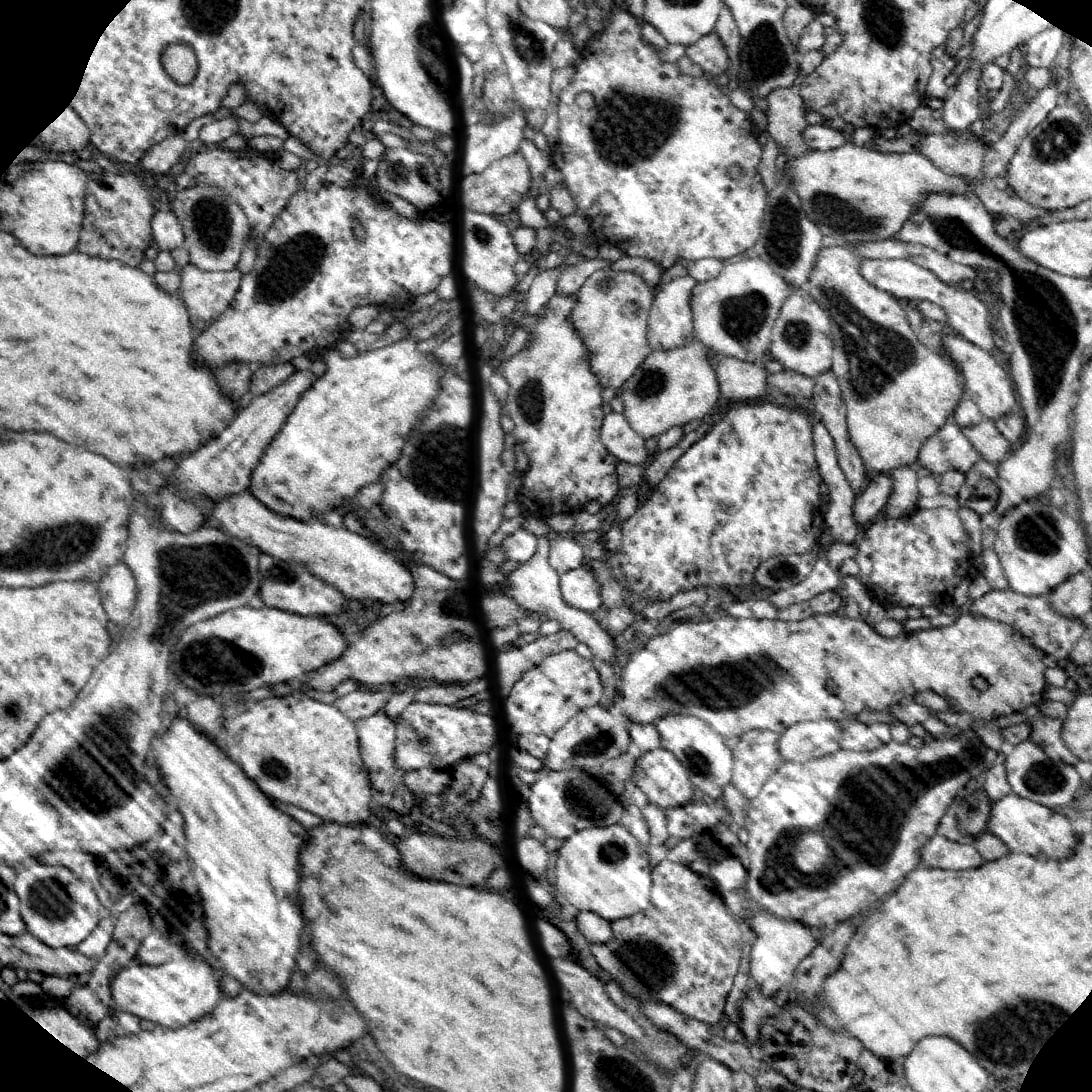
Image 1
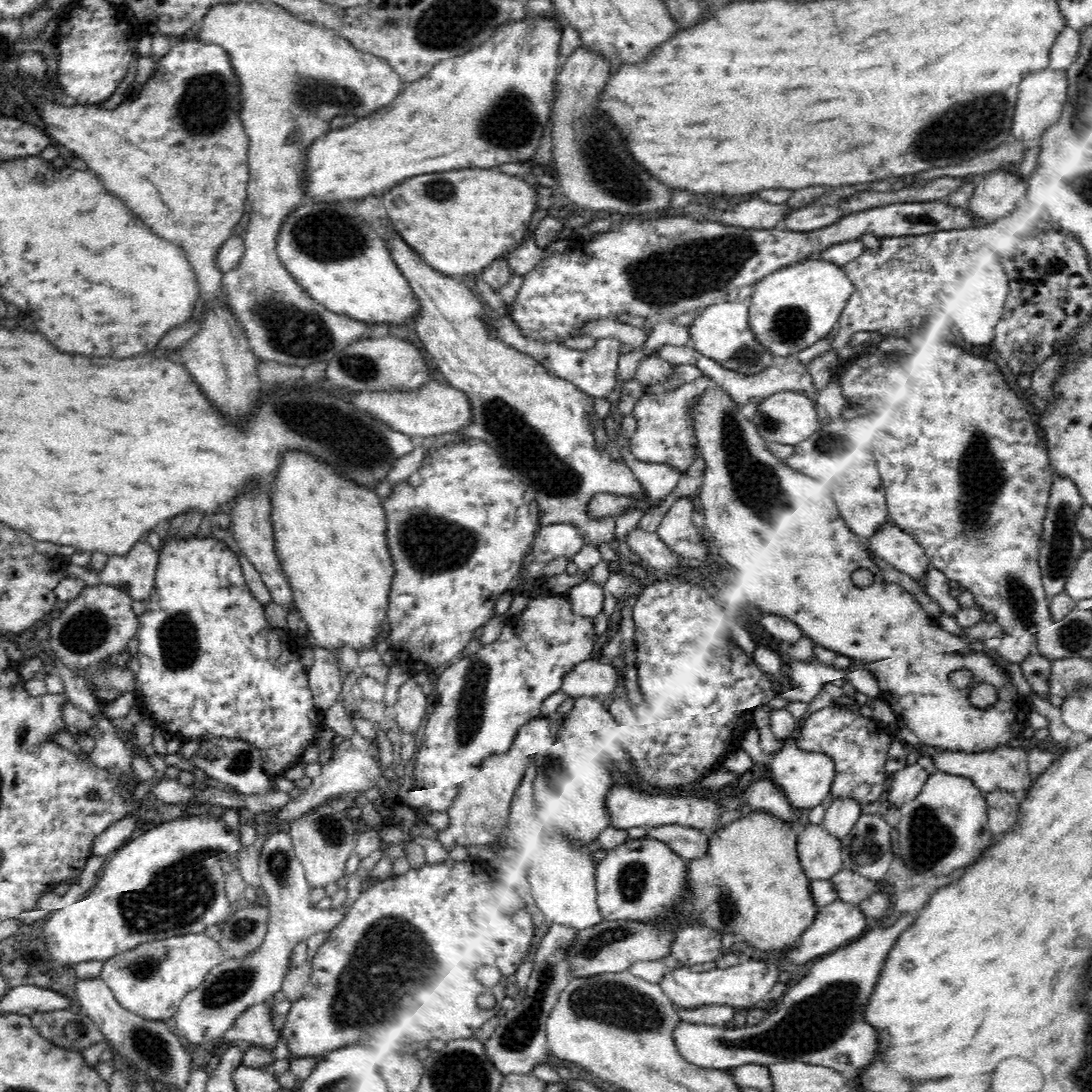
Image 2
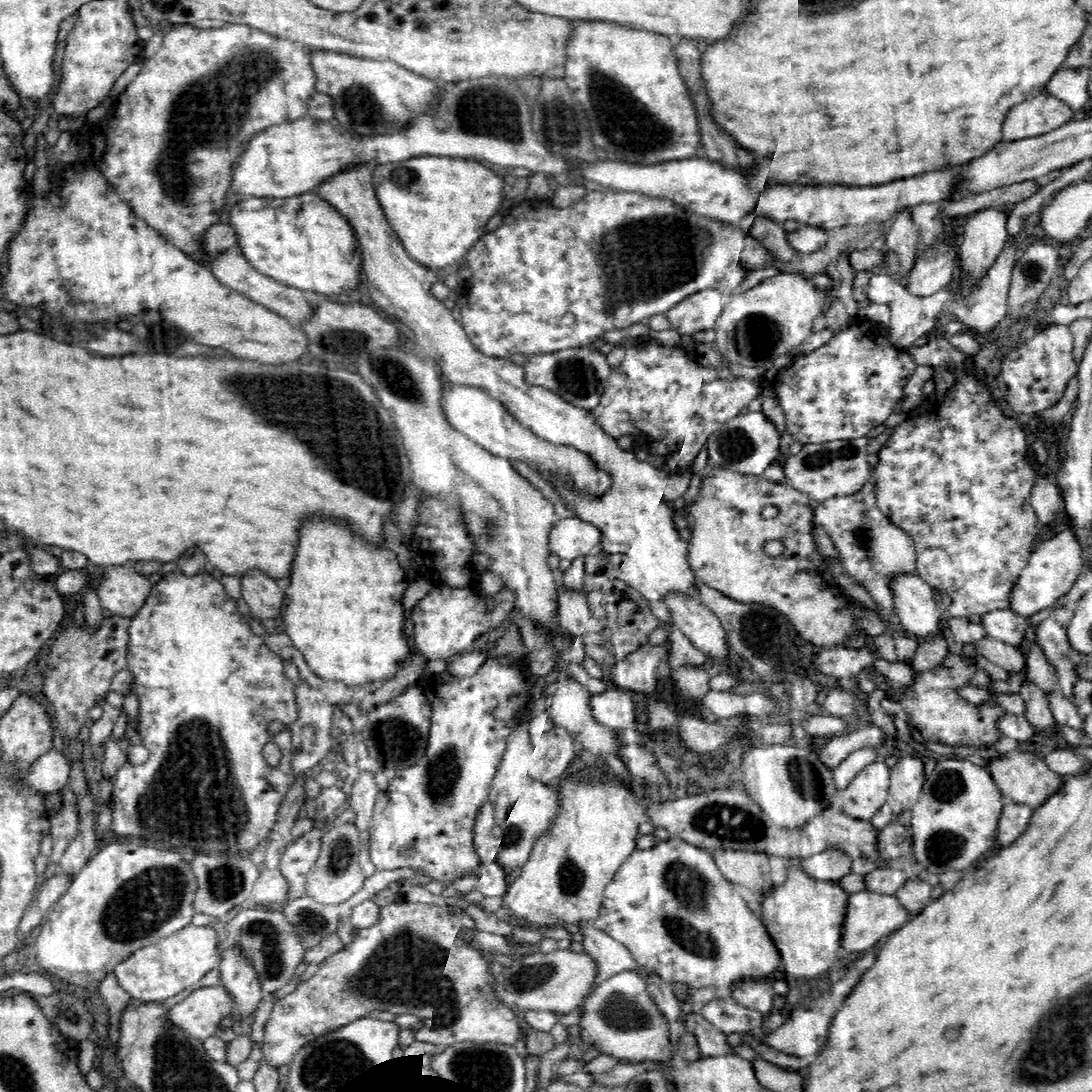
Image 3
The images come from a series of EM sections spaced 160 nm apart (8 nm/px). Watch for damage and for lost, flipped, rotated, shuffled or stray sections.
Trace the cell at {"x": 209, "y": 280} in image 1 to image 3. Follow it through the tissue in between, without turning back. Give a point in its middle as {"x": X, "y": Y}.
{"x": 122, "y": 591}

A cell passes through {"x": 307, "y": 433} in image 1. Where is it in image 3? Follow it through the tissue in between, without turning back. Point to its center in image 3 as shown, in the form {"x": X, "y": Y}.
{"x": 343, "y": 611}

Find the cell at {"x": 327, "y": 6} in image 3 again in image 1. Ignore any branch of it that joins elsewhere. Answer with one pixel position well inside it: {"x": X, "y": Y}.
{"x": 60, "y": 908}

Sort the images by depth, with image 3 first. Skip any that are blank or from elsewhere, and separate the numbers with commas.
3, 2, 1

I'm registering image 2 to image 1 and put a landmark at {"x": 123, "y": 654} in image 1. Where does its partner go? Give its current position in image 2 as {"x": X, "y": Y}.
{"x": 259, "y": 208}

